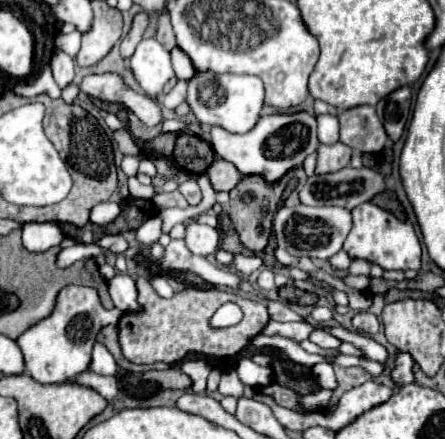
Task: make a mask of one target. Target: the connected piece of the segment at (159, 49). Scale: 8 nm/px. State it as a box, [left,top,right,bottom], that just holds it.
[129,37,175,97]

